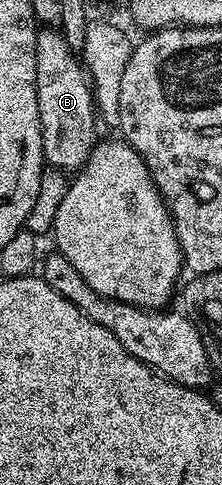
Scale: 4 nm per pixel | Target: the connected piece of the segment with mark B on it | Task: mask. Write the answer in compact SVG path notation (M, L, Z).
M56 29L39 30L36 41L36 97L40 111L40 131L42 132L42 156L45 164L51 169L77 171L90 158L100 134L94 128L99 128L100 121L94 108L93 88L87 72L77 57L75 50L68 47L61 32Z

